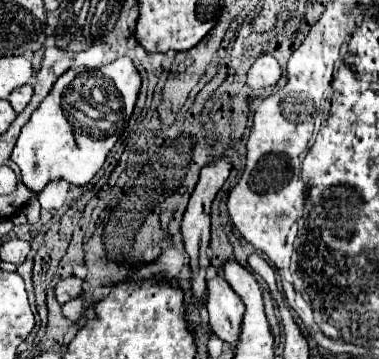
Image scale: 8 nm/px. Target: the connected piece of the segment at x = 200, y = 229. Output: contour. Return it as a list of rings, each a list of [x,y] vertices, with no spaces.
[[[219,158],[219,160],[213,160],[209,164],[205,164],[201,168],[201,174],[199,174],[199,182],[191,194],[191,200],[189,200],[189,206],[185,210],[185,216],[183,216],[183,222],[181,222],[181,232],[183,232],[183,238],[185,238],[185,250],[187,254],[191,256],[191,288],[193,288],[193,294],[203,300],[205,298],[205,270],[209,266],[209,258],[205,254],[207,246],[209,246],[209,210],[211,210],[211,202],[213,198],[217,196],[217,192],[221,190],[223,182],[229,178],[229,172],[231,172],[233,164],[229,158]]]

